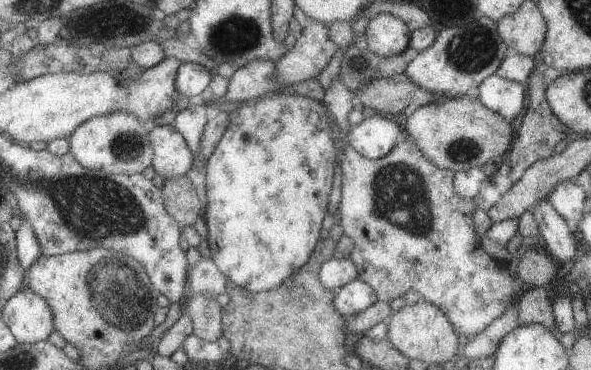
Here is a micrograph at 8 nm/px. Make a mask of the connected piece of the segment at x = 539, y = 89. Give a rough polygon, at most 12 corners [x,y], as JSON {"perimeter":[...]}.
{"perimeter":[[540,69],[528,79],[528,105],[510,143],[508,179],[553,155],[564,126],[544,97]]}

